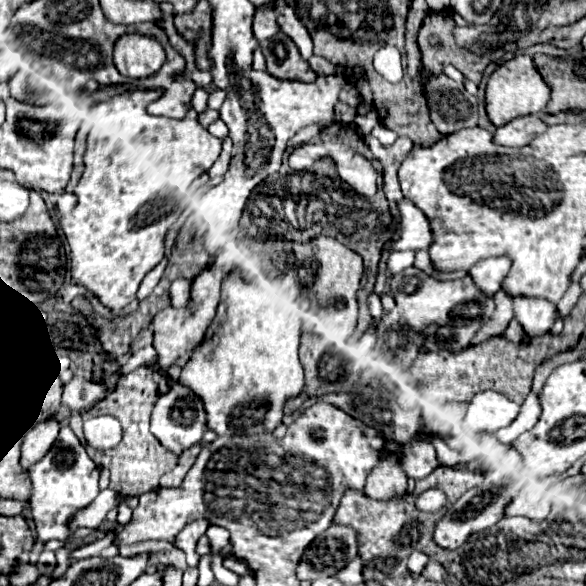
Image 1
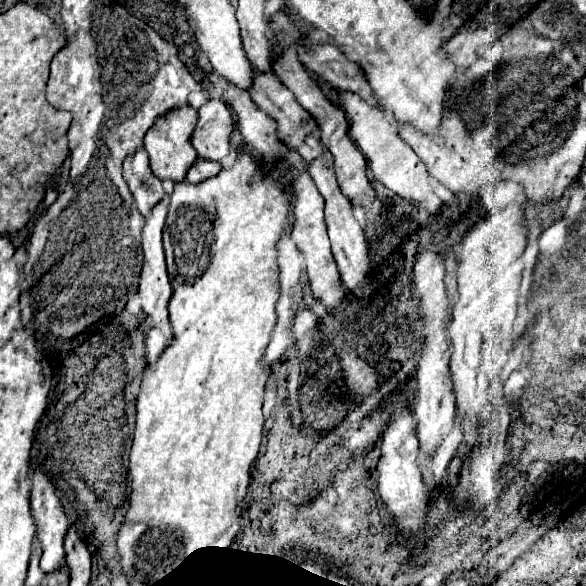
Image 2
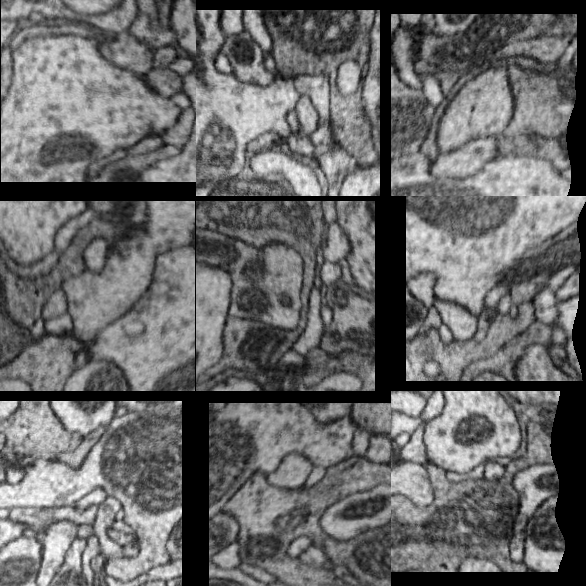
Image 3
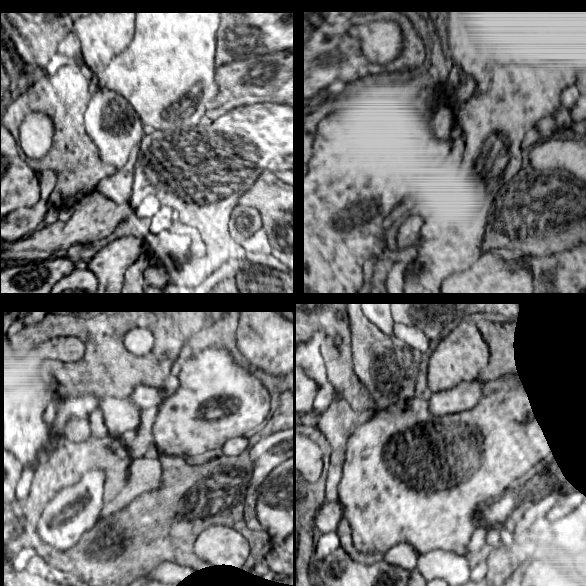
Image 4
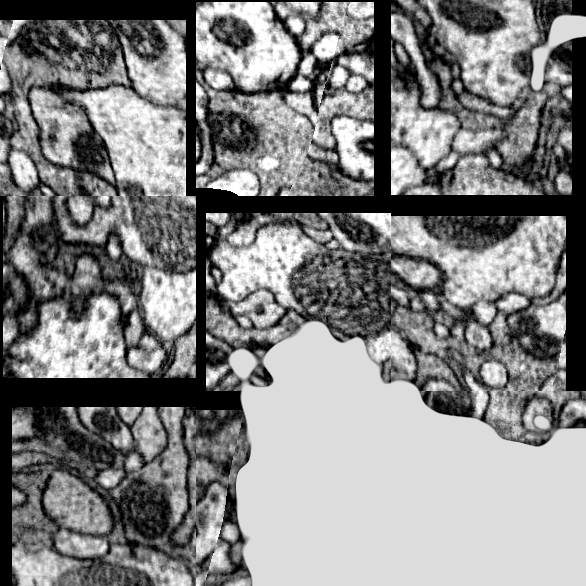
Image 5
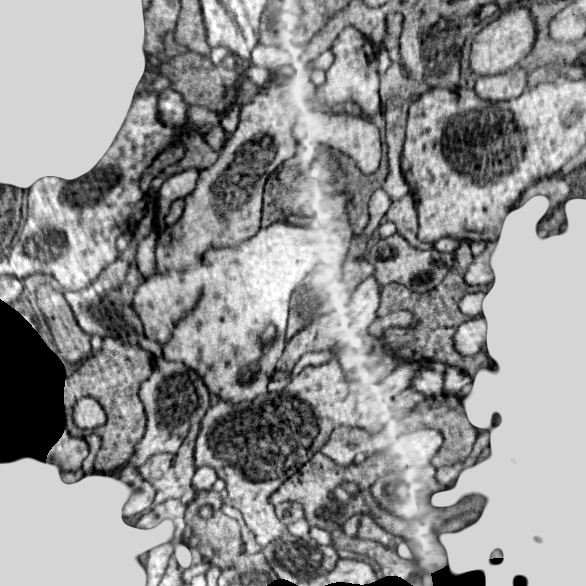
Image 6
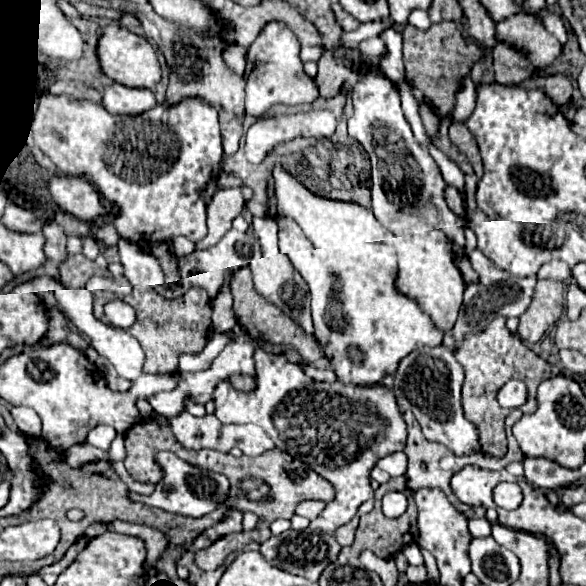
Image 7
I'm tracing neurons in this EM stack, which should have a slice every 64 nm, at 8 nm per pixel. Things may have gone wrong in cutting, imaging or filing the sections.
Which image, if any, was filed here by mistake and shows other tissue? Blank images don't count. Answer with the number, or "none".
2

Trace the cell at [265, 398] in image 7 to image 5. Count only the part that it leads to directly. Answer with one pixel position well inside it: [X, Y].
[283, 260]

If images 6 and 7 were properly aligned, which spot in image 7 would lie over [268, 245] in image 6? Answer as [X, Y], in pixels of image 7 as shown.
[364, 231]

